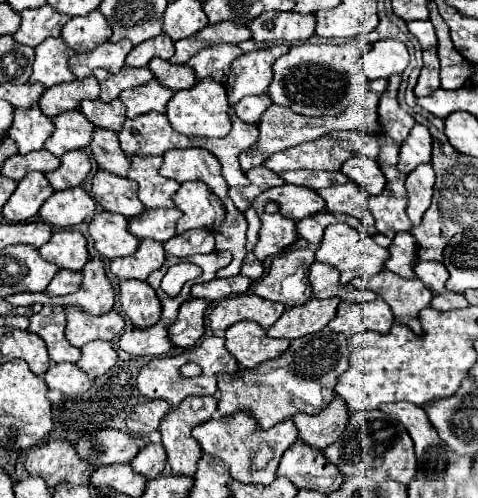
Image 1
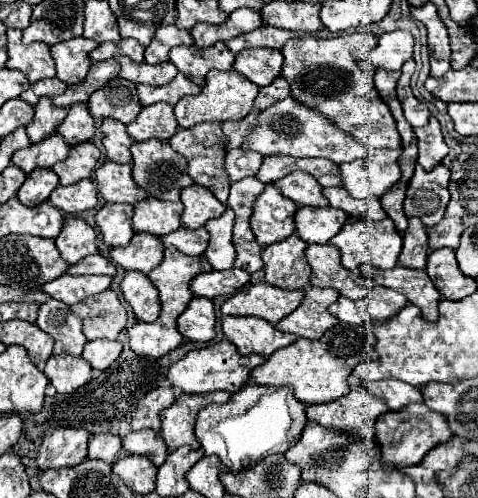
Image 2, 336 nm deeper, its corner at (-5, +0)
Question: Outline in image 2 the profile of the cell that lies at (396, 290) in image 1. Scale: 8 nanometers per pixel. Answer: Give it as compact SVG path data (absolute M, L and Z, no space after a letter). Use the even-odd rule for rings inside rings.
M361 265L361 275L371 279L375 285L383 285L407 295L409 303L417 305L427 321L437 321L437 303L441 293L435 289L429 275L421 269L409 267L393 267L393 269L377 269L375 265Z

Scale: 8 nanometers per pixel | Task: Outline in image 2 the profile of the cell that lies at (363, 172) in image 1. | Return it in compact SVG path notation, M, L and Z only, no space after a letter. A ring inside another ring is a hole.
M375 149L371 157L341 163L341 187L357 199L365 199L369 195L381 197L401 179L401 169L397 163L399 155L401 151Z

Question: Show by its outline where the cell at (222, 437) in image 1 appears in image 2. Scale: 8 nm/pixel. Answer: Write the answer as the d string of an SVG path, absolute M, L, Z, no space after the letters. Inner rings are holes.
M255 383L243 385L225 405L207 405L199 411L195 423L195 435L205 455L217 455L221 463L231 471L245 471L249 465L259 463L267 455L285 453L293 447L307 423L305 403L293 397L287 387L263 387Z

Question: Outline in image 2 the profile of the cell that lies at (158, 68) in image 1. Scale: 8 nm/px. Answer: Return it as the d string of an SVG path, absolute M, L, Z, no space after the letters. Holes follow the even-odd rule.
M215 43L209 49L197 49L195 45L181 45L173 47L171 53L171 63L193 83L203 87L205 75L211 69L219 71L231 71L233 69L233 59L235 55L227 49L225 43Z

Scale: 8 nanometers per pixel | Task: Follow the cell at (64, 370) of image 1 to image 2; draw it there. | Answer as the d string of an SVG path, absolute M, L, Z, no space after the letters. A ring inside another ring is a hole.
M51 355L45 363L45 375L57 393L71 393L93 377L91 365L73 355Z

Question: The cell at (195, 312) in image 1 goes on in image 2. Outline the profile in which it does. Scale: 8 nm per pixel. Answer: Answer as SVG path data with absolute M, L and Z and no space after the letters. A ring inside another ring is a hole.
M193 297L177 319L177 331L193 343L215 339L215 311L207 297Z

